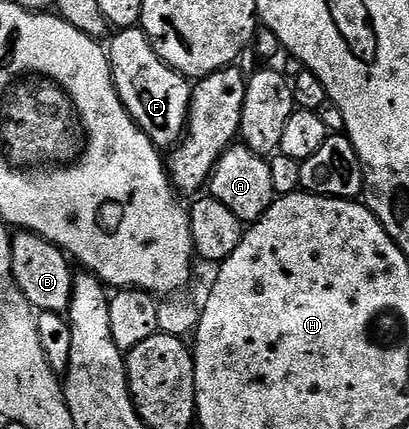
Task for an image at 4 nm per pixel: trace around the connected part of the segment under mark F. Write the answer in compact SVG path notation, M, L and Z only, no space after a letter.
M139 27L121 29L115 35L116 38L113 36L107 42L106 52L112 68L114 87L126 111L157 149L161 151L175 149L184 136L184 130L188 128L188 108L192 98L189 78L170 68L157 55L143 29Z

